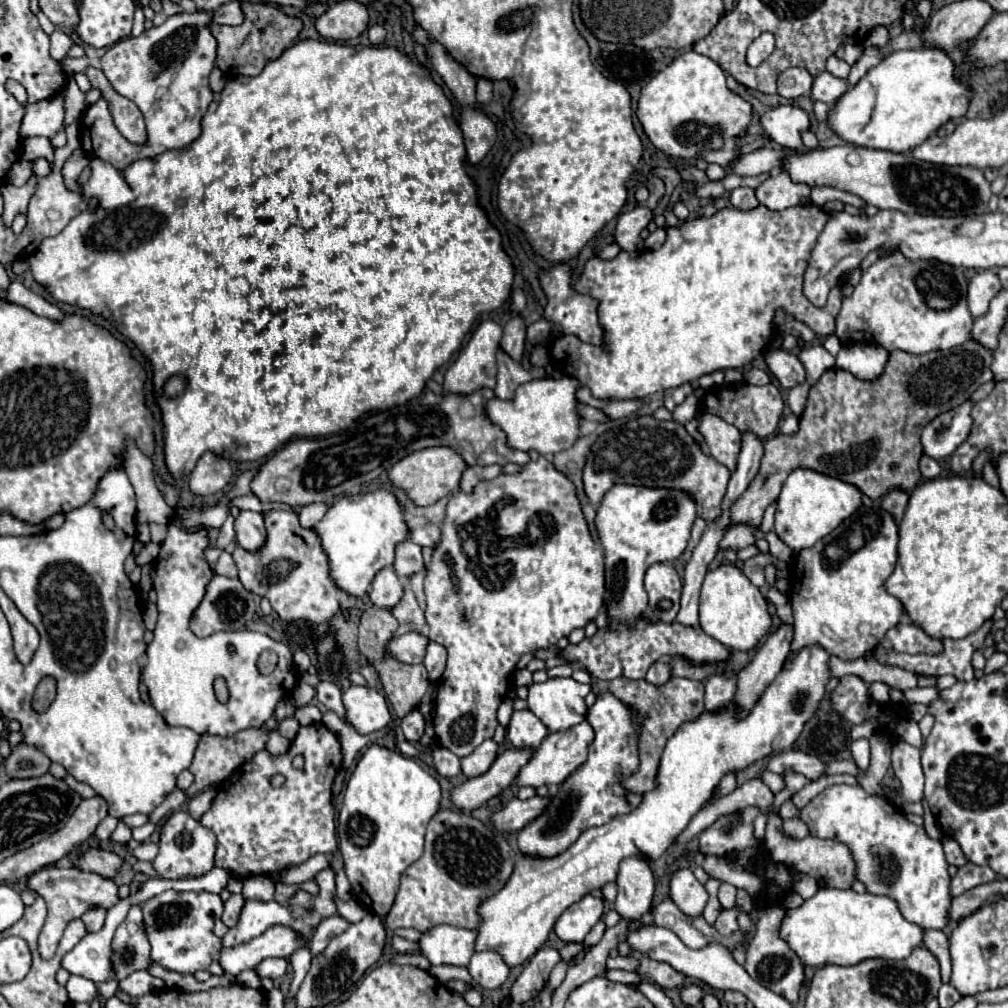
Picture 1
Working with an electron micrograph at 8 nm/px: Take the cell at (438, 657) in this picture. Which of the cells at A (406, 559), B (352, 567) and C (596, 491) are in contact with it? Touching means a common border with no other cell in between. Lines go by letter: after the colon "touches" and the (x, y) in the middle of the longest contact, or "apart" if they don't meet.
A: apart
B: apart
C: apart

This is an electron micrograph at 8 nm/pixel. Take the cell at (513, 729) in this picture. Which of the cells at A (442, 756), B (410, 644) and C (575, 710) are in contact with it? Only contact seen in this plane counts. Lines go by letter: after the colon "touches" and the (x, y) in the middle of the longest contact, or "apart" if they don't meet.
A: apart
B: apart
C: touches (538, 718)

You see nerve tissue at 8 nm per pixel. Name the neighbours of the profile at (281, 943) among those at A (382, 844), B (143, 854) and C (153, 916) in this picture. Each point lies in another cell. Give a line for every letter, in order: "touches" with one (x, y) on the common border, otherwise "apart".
A: apart
B: apart
C: touches (218, 953)

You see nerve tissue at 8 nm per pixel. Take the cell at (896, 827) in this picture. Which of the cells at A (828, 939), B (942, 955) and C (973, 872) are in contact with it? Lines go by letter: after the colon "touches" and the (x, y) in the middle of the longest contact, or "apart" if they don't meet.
A: touches (897, 908)
B: touches (932, 928)
C: touches (948, 889)

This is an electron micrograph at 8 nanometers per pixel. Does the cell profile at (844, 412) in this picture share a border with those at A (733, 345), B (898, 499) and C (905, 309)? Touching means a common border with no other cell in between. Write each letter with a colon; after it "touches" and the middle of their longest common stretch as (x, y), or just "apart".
A: apart
B: touches (891, 490)
C: touches (931, 351)

